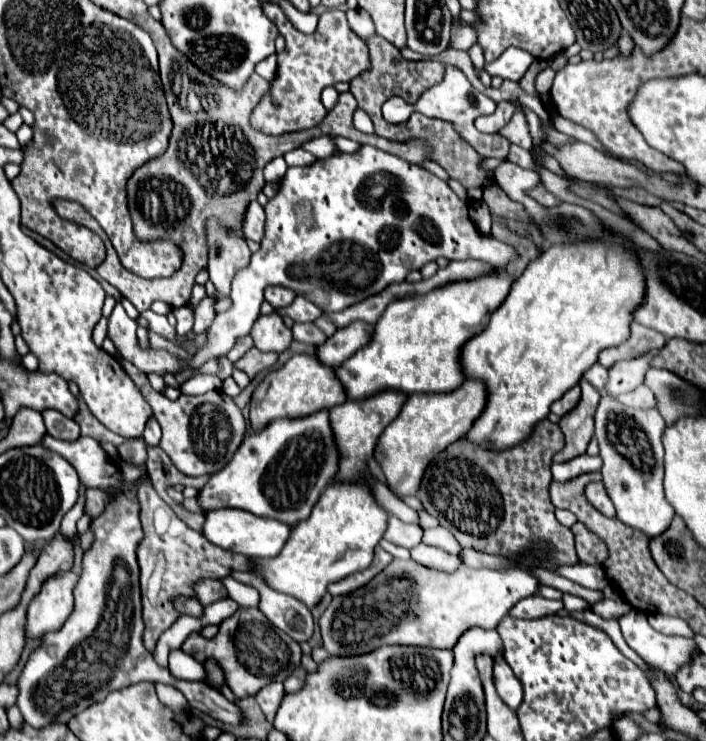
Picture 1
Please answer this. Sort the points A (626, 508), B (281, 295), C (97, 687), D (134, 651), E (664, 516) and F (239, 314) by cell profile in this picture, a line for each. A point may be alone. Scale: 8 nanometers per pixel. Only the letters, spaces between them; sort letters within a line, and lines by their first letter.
A E
B
C D
F

